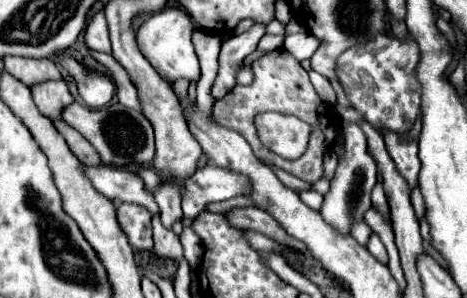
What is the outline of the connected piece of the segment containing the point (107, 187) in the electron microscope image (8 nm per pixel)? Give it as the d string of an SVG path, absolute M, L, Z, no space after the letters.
M101 165L101 167L85 167L85 173L91 179L93 187L111 201L137 203L143 205L151 215L159 213L153 195L147 193L147 189L143 189L143 181L139 181L135 173L131 173L129 169Z

